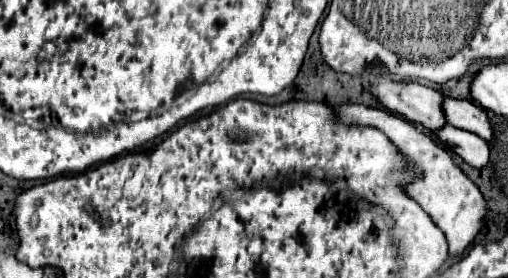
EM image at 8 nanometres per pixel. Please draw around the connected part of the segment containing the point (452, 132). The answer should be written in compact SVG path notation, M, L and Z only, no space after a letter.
M446 125L442 129L436 129L432 131L436 135L436 139L452 149L456 155L460 155L468 165L472 167L484 167L488 163L488 157L490 157L490 149L488 149L488 143L474 135L474 133L468 133L468 131L462 131L462 129L456 129L452 125Z

